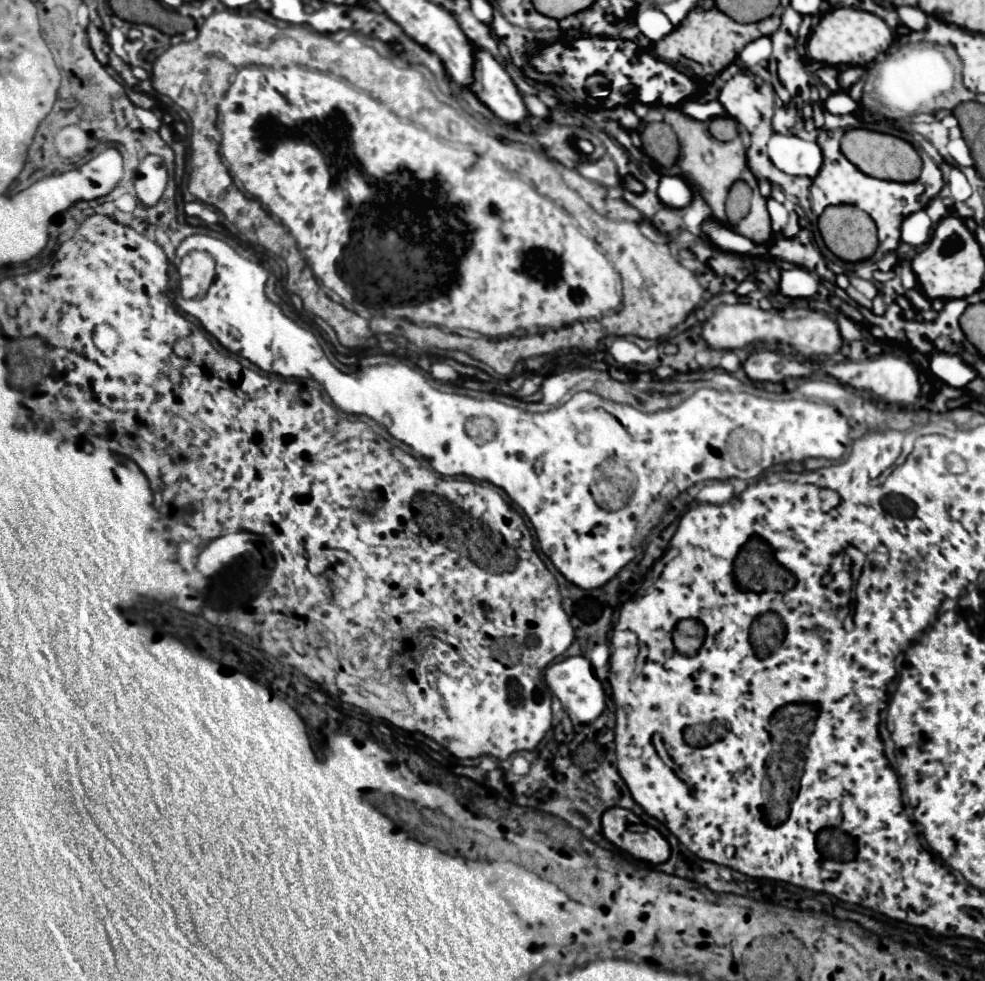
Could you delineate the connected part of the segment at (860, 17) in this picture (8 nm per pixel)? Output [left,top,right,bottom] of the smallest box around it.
[806,9,892,67]

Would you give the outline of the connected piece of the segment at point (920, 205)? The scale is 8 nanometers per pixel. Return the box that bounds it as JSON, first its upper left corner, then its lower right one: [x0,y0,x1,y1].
[810,129,942,259]

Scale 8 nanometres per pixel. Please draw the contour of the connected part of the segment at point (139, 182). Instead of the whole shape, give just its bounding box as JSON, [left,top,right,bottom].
[136,155,168,207]

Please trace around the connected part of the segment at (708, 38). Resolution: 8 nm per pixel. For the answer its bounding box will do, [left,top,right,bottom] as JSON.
[652,7,780,73]

